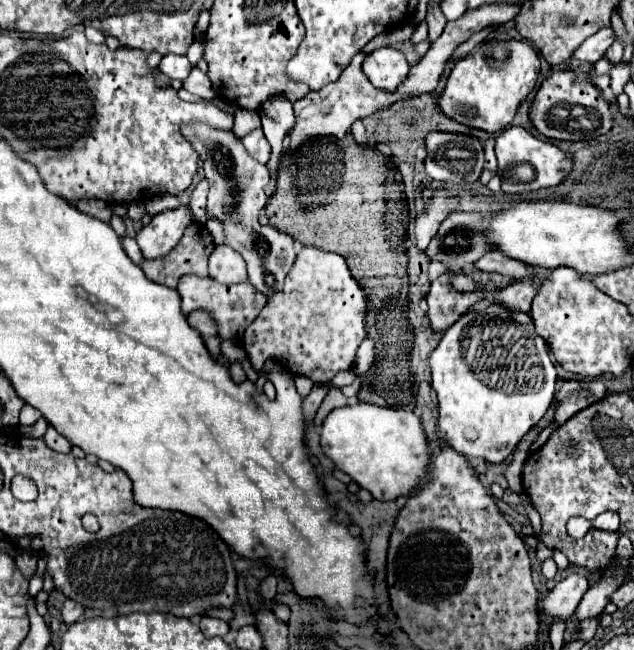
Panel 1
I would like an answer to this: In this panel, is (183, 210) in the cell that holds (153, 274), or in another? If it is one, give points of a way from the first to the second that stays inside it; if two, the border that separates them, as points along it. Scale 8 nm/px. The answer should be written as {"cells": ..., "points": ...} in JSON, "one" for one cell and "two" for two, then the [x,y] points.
{"cells":"two","points":[[143,258],[156,259],[156,257],[163,257],[165,254],[168,254],[180,242],[188,225],[197,222]]}

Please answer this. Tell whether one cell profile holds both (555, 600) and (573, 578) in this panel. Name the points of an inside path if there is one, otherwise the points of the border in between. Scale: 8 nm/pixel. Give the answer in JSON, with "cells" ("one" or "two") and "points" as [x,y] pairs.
{"cells":"one","points":[[565,590]]}

